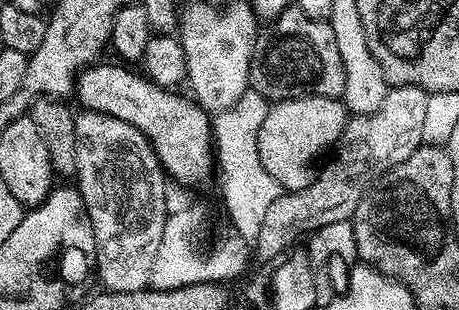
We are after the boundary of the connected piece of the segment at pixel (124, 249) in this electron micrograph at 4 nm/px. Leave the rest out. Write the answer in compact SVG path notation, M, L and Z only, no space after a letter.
M82 111L76 116L76 188L82 202L86 204L86 214L90 217L90 222L94 228L94 238L96 239L96 247L98 248L98 256L96 258L96 277L102 280L101 288L103 290L111 289L112 291L140 291L147 288L150 284L150 276L152 275L152 263L155 262L156 251L159 250L161 235L164 232L165 221L168 212L165 207L165 191L168 188L168 178L162 172L162 165L158 161L157 154L154 153L153 146L142 132L136 127L132 127L132 123L124 123L120 119L116 119L112 115L104 115L93 111Z

